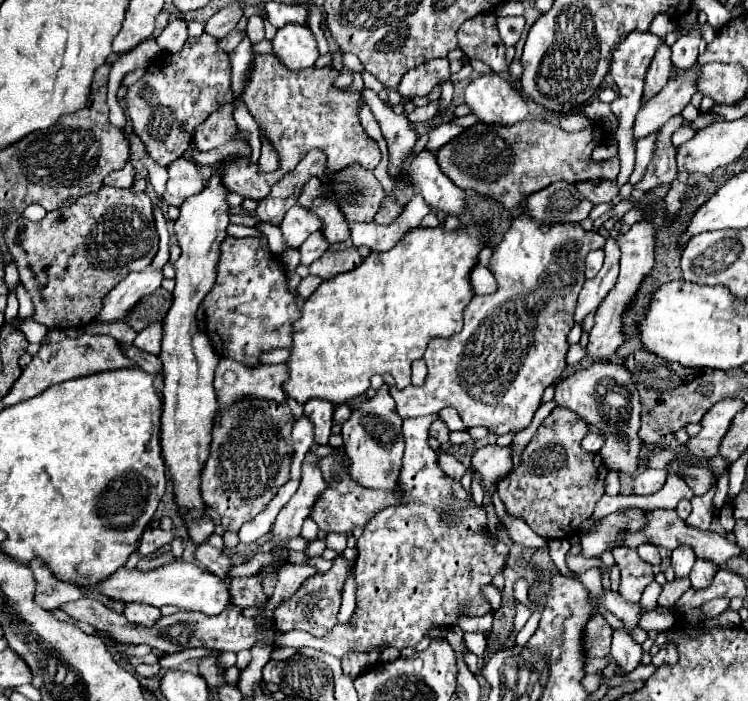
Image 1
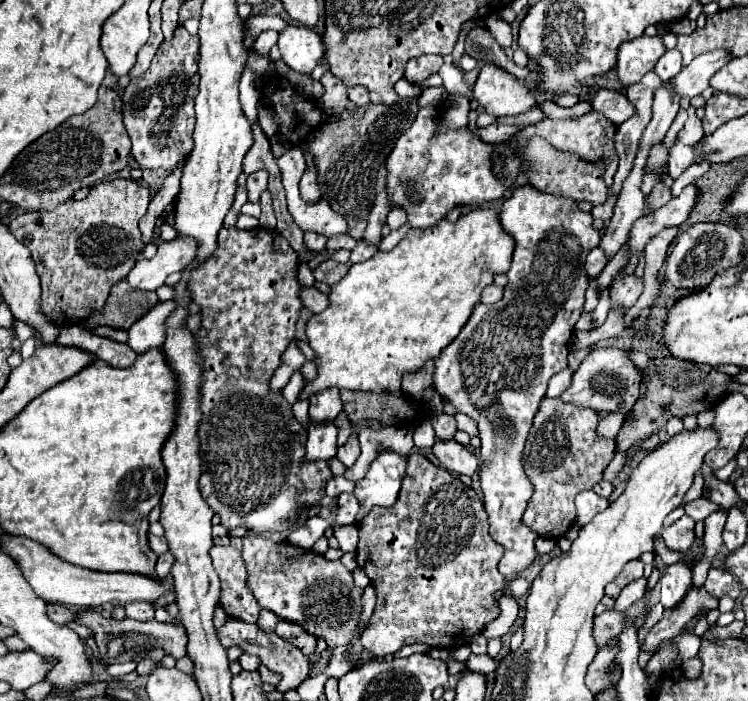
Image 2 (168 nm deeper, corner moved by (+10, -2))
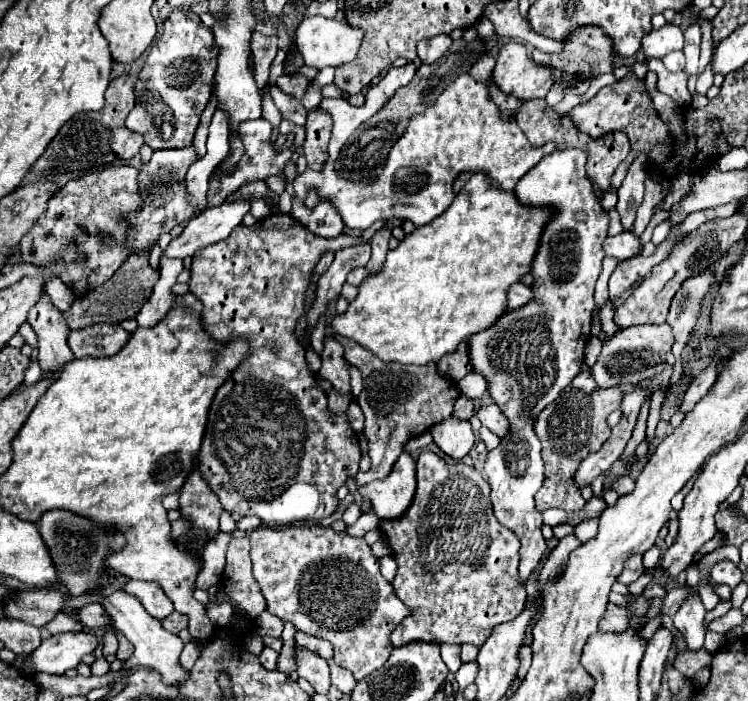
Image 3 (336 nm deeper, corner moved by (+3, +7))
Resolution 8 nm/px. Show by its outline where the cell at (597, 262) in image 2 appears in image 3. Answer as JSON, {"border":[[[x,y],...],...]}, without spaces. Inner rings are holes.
{"border":[[[623,231],[623,233],[615,235],[615,237],[607,237],[603,241],[603,249],[605,249],[607,255],[613,255],[613,257],[625,261],[625,259],[631,259],[633,255],[639,255],[643,245],[641,245],[637,235]]]}

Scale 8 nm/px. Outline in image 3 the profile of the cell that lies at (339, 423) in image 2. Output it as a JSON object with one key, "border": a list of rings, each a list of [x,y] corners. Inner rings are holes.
{"border":[[[351,401],[349,409],[347,409],[345,413],[347,413],[347,419],[349,419],[353,431],[361,433],[361,431],[363,431],[363,421],[365,421],[365,417],[363,417],[363,411],[361,411],[359,403],[357,403],[357,401]]]}

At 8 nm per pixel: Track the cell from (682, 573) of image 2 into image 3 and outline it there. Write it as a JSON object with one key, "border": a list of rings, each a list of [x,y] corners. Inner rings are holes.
{"border":[[[691,595],[673,617],[673,625],[685,637],[687,651],[691,653],[703,647],[703,641],[705,641],[703,621],[705,621],[705,607],[701,599],[697,599],[697,595]]]}

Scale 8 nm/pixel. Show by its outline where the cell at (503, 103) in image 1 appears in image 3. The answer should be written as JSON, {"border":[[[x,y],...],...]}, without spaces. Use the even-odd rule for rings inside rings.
{"border":[[[515,41],[499,49],[493,79],[503,93],[515,95],[523,101],[545,97],[555,83],[551,71],[533,63],[533,59],[525,51],[525,45]]]}

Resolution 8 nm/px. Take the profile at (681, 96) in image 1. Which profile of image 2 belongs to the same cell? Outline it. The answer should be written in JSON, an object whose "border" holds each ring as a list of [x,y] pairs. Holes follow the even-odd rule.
{"border":[[[714,50],[714,52],[706,52],[694,58],[674,78],[668,80],[670,92],[674,92],[680,98],[698,96],[700,92],[708,88],[710,78],[730,60],[732,60],[732,54],[726,50]]]}

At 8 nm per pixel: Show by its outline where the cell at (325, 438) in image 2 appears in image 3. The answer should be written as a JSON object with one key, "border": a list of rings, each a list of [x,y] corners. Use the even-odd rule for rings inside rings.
{"border":[[[331,389],[327,393],[327,397],[329,397],[329,409],[331,409],[331,413],[345,413],[349,403],[353,401],[351,395],[341,395],[337,389]]]}

